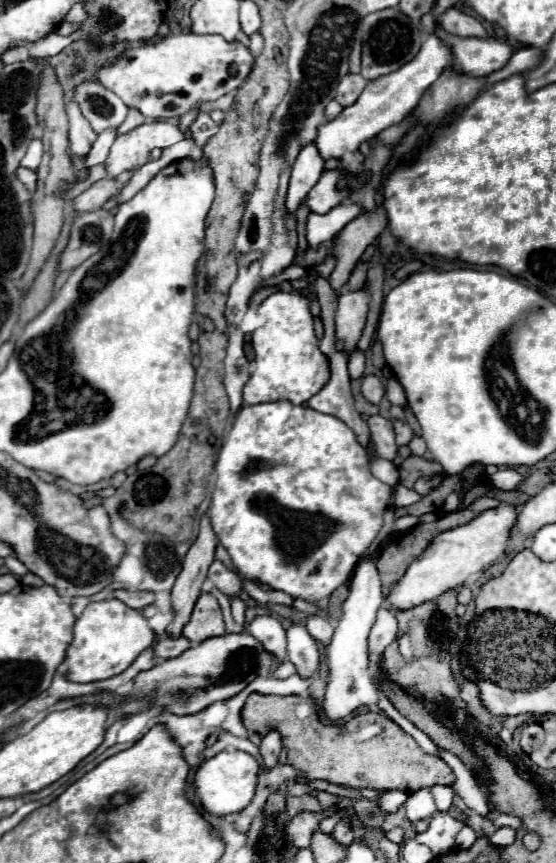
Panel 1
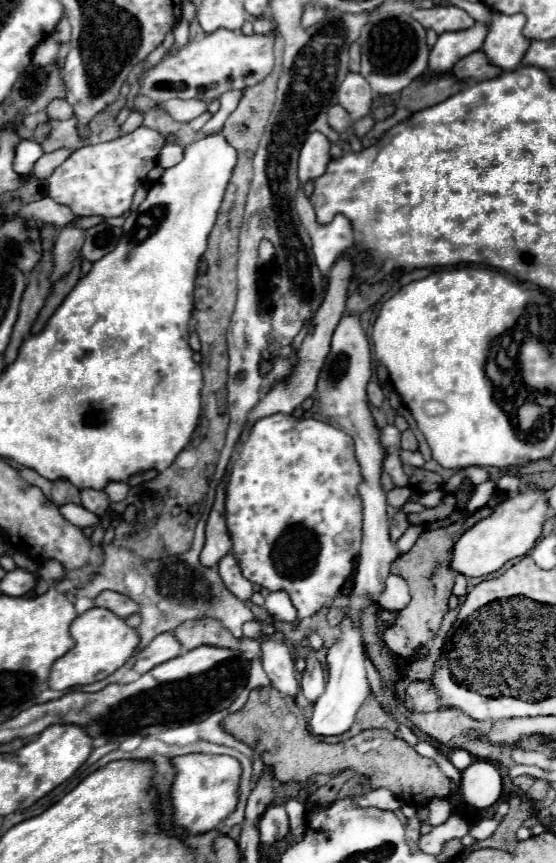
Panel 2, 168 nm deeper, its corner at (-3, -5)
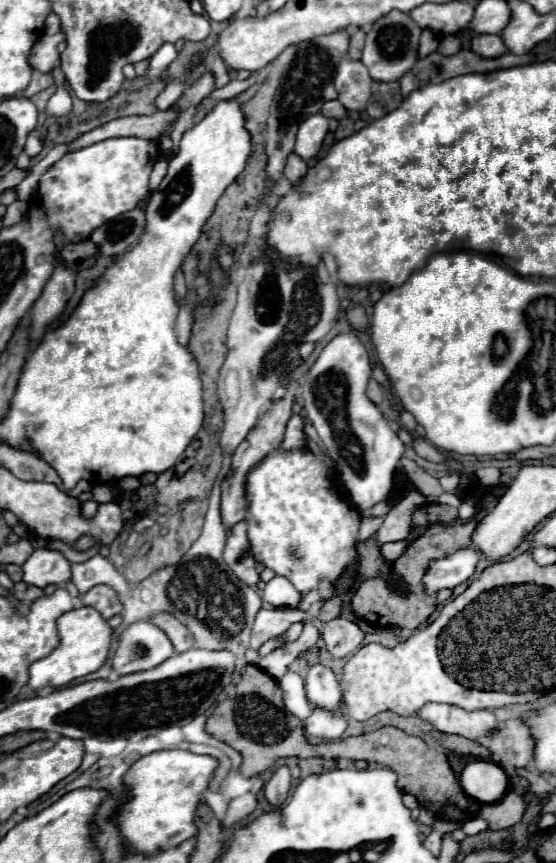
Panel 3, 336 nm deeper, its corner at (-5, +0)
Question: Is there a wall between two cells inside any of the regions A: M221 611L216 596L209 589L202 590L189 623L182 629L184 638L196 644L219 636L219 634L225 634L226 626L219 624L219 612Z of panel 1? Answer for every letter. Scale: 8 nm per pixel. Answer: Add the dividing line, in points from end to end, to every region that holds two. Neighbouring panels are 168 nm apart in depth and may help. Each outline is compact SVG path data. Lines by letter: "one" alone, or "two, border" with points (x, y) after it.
A: one

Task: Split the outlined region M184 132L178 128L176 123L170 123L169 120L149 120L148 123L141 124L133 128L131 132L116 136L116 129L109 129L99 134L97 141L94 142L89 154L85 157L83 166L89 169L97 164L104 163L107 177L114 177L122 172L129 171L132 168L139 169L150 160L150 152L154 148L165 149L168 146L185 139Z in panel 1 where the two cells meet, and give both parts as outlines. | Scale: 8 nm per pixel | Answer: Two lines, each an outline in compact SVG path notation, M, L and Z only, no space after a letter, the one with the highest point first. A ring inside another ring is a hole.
M149 120L148 123L141 124L133 128L131 132L116 136L115 142L111 145L109 156L105 160L107 177L114 177L122 172L129 171L132 168L139 169L150 160L150 152L154 148L165 149L168 146L185 139L184 132L178 128L176 123L170 123L169 120Z
M109 129L102 134L99 134L97 141L94 142L89 154L85 157L83 166L89 169L97 164L105 163L107 156L109 156L109 151L111 145L116 140L116 129Z

